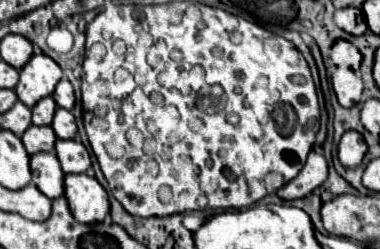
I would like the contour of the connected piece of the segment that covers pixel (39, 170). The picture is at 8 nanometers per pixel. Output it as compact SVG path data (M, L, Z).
M55 153L31 155L31 173L33 173L33 183L37 185L37 189L45 193L49 199L57 199L63 195L65 173L59 167L59 159L55 159Z

